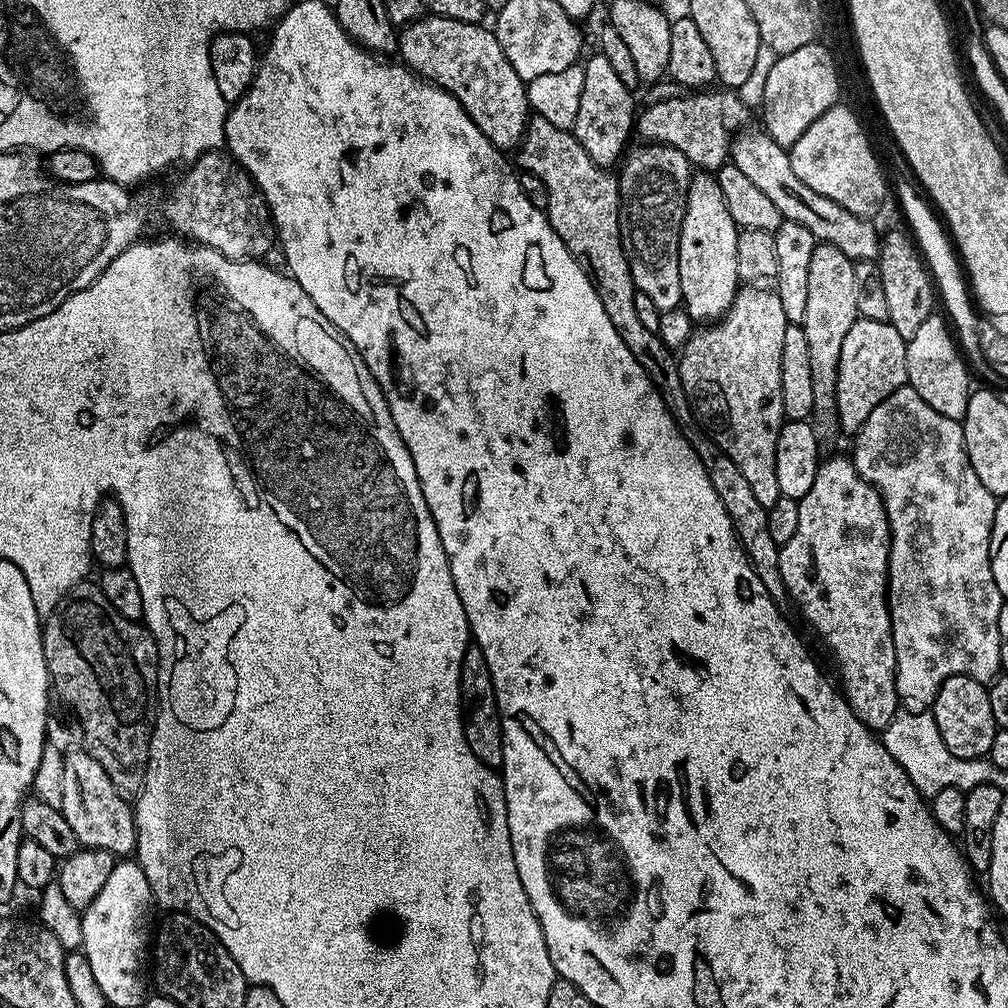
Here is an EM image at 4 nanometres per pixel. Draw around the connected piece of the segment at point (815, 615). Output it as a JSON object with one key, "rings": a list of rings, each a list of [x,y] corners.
{"rings":[[[847,455],[832,456],[821,463],[818,474],[814,478],[814,486],[810,486],[810,494],[806,494],[798,502],[798,530],[794,530],[794,538],[782,545],[780,550],[780,569],[782,570],[782,582],[786,586],[791,603],[800,607],[802,615],[808,619],[808,624],[824,639],[826,647],[832,651],[836,659],[836,668],[840,671],[839,683],[842,685],[842,695],[854,710],[854,714],[873,732],[883,733],[886,726],[895,718],[900,708],[900,699],[896,689],[896,655],[894,654],[894,642],[892,641],[892,619],[888,617],[888,547],[892,541],[892,532],[888,528],[888,515],[884,509],[884,497],[872,487],[871,484],[856,473],[851,459]]]}

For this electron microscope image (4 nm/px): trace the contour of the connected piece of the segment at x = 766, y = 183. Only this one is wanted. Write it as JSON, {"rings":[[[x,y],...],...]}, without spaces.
{"rings":[[[744,130],[733,139],[730,162],[778,206],[781,217],[790,222],[798,222],[798,226],[806,226],[810,234],[814,234],[817,242],[822,244],[833,244],[842,250],[854,262],[861,260],[876,260],[880,255],[881,233],[876,233],[876,228],[871,219],[855,216],[838,202],[830,202],[830,198],[822,198],[822,194],[814,194],[798,174],[794,174],[794,166],[788,157],[789,149],[778,146],[774,138],[770,138],[767,131],[748,132]]]}

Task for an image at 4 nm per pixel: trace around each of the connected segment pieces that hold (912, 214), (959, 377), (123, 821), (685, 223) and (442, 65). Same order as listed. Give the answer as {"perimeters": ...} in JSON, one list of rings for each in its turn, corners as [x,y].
{"perimeters":[[[[911,179],[909,180],[902,180],[896,186],[902,212],[909,224],[907,227],[914,237],[921,255],[925,259],[929,272],[932,274],[942,306],[944,304],[947,310],[945,310],[945,313],[953,324],[959,345],[965,350],[970,360],[972,358],[979,361],[982,354],[979,350],[980,336],[977,334],[977,322],[980,318],[972,301],[970,288],[965,278],[961,261],[957,256],[945,225],[941,222],[933,207],[927,202],[927,199],[919,192],[915,183]]],[[[928,316],[926,322],[918,326],[914,338],[908,341],[908,384],[920,395],[922,402],[926,402],[926,406],[938,410],[938,414],[946,414],[946,418],[963,421],[970,395],[968,368],[950,331],[949,321],[940,316]]],[[[69,750],[63,753],[63,757],[62,806],[59,810],[66,822],[70,822],[70,830],[74,830],[77,845],[106,850],[117,858],[131,857],[136,850],[133,805],[117,794],[106,770],[94,762],[89,752]]],[[[703,170],[697,171],[688,181],[686,210],[682,218],[680,245],[678,246],[678,278],[682,278],[682,307],[693,321],[716,322],[728,313],[742,281],[738,274],[738,238],[740,232],[730,210],[726,210],[726,198],[718,186],[715,175]]],[[[425,15],[399,33],[398,56],[429,84],[446,89],[495,148],[516,150],[530,119],[528,89],[525,80],[510,66],[495,31],[484,27],[483,23],[467,24],[445,16]]]]}

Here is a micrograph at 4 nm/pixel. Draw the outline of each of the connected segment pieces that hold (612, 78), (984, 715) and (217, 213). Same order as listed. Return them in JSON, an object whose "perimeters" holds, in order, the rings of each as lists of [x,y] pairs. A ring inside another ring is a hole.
{"perimeters":[[[[594,54],[586,60],[584,77],[586,86],[582,86],[578,118],[570,131],[582,146],[582,150],[586,150],[586,154],[590,154],[590,158],[598,166],[611,169],[625,155],[629,147],[628,135],[631,132],[633,135],[634,132],[634,117],[638,112],[638,107],[636,108],[635,102],[632,101],[634,92],[622,84],[613,67],[601,54]]],[[[951,676],[942,682],[936,701],[930,709],[934,722],[938,722],[938,734],[946,742],[946,750],[963,760],[979,760],[987,757],[990,742],[994,742],[997,726],[994,714],[990,714],[988,689],[981,681],[969,676]]],[[[224,150],[208,152],[185,168],[188,169],[184,172],[184,180],[173,186],[172,197],[164,204],[164,216],[172,223],[171,231],[177,237],[218,250],[231,260],[259,261],[277,243],[278,237],[268,203],[252,181],[252,176]]]]}

